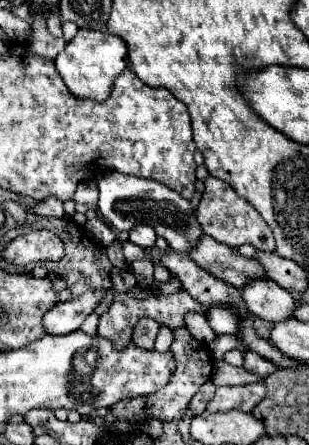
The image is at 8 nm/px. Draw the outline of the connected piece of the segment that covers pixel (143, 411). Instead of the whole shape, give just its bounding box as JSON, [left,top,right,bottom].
[111,327,213,423]

